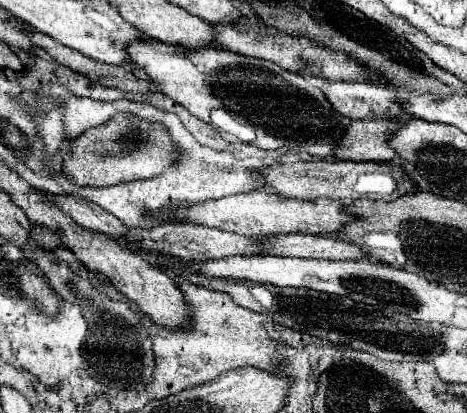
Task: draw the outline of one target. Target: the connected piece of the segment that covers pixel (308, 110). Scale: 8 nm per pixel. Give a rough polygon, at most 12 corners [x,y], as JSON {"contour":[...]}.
{"contour":[[128,46],[166,96],[250,144],[330,158],[346,132],[314,76],[222,48]]}

